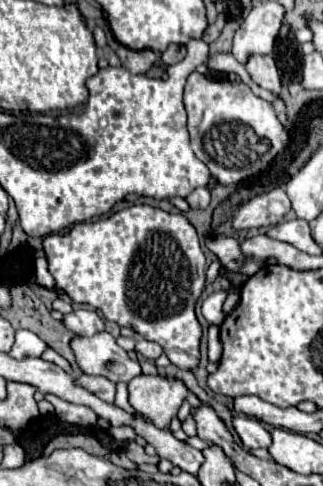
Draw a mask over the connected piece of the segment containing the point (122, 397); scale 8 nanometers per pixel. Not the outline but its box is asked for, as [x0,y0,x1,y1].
[116,382,134,412]

